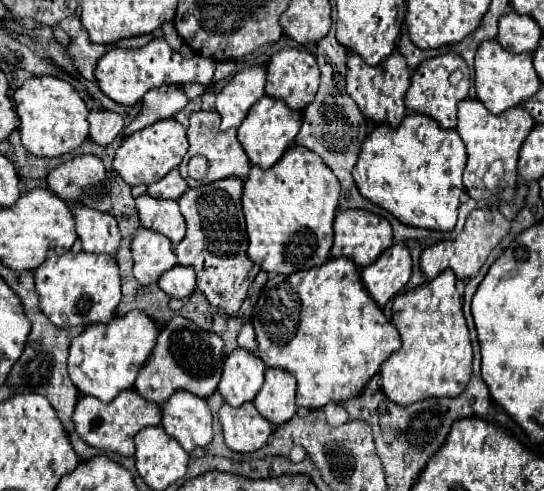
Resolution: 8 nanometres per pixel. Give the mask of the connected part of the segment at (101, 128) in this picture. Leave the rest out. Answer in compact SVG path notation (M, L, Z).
M106 109L90 111L88 123L90 123L90 139L98 145L110 145L124 127L122 115Z

